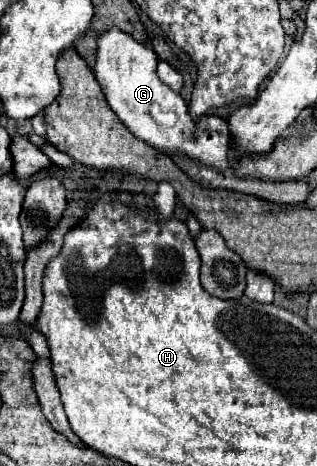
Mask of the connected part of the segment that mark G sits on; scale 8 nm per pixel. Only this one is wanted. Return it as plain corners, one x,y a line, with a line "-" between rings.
118,27
106,29
98,39
94,75
110,109
122,119
132,135
160,151
182,151
202,165
232,169
228,161
228,121
222,117
204,117
196,129
196,123
188,113
188,105
178,93
170,91
170,87
160,81
156,75
156,65
158,57
154,49
134,41
134,37
120,31

